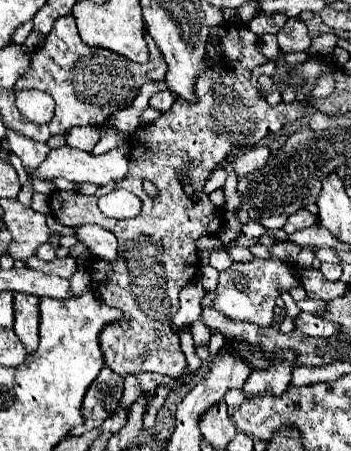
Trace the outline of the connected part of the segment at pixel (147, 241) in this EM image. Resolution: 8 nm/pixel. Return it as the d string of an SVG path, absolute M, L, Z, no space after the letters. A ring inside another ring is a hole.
M241 20L225 22L223 28L225 36L219 40L219 46L223 50L227 74L203 70L195 82L195 102L187 102L177 96L169 112L129 136L129 172L121 184L141 198L141 214L135 220L105 218L97 206L98 195L83 196L75 190L57 190L49 196L51 210L61 224L65 224L67 214L67 226L93 222L113 232L119 240L117 258L113 262L91 260L87 264L91 272L91 286L99 298L107 306L123 310L123 318L115 322L115 326L105 326L99 332L99 346L105 364L119 376L143 370L179 378L185 372L187 362L179 346L179 336L171 332L171 316L179 310L179 290L197 276L199 250L195 240L205 234L217 234L223 228L223 214L209 200L203 186L211 178L213 170L219 168L237 146L257 146L267 134L273 134L287 122L307 114L307 106L297 100L291 104L279 102L269 106L259 92L255 92L251 84L251 70L267 62L259 52L259 38ZM181 168L185 168L193 180L193 196L187 196L175 178L175 172ZM145 178L151 178L159 188L161 194L157 200L149 200L145 196L141 188Z

